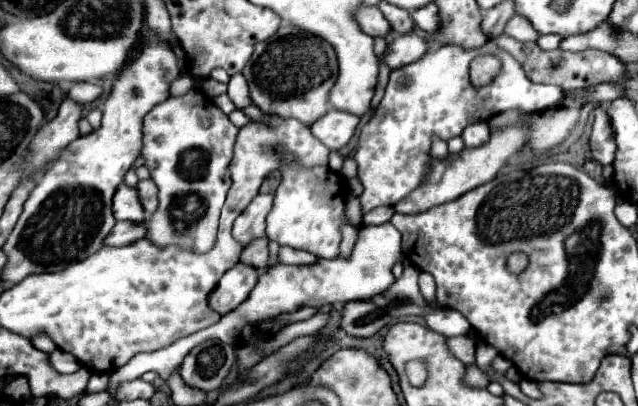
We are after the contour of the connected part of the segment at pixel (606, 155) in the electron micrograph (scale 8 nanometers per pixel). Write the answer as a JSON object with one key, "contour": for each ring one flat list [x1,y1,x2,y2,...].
{"contour":[[604,106,594,108,594,124,592,124,592,136,590,136,590,150,594,160,598,160,602,166,614,162,616,142,614,132,610,128,610,118,606,116]]}

